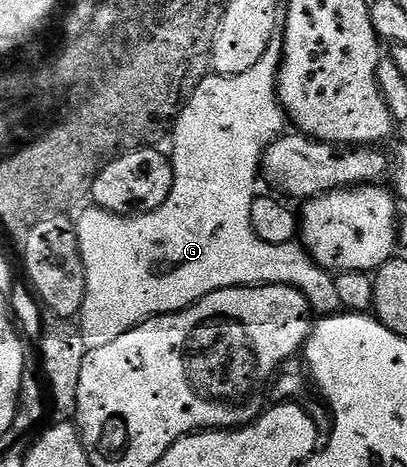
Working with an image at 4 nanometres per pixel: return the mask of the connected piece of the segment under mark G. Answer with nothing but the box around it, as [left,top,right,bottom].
[74,36,341,350]

